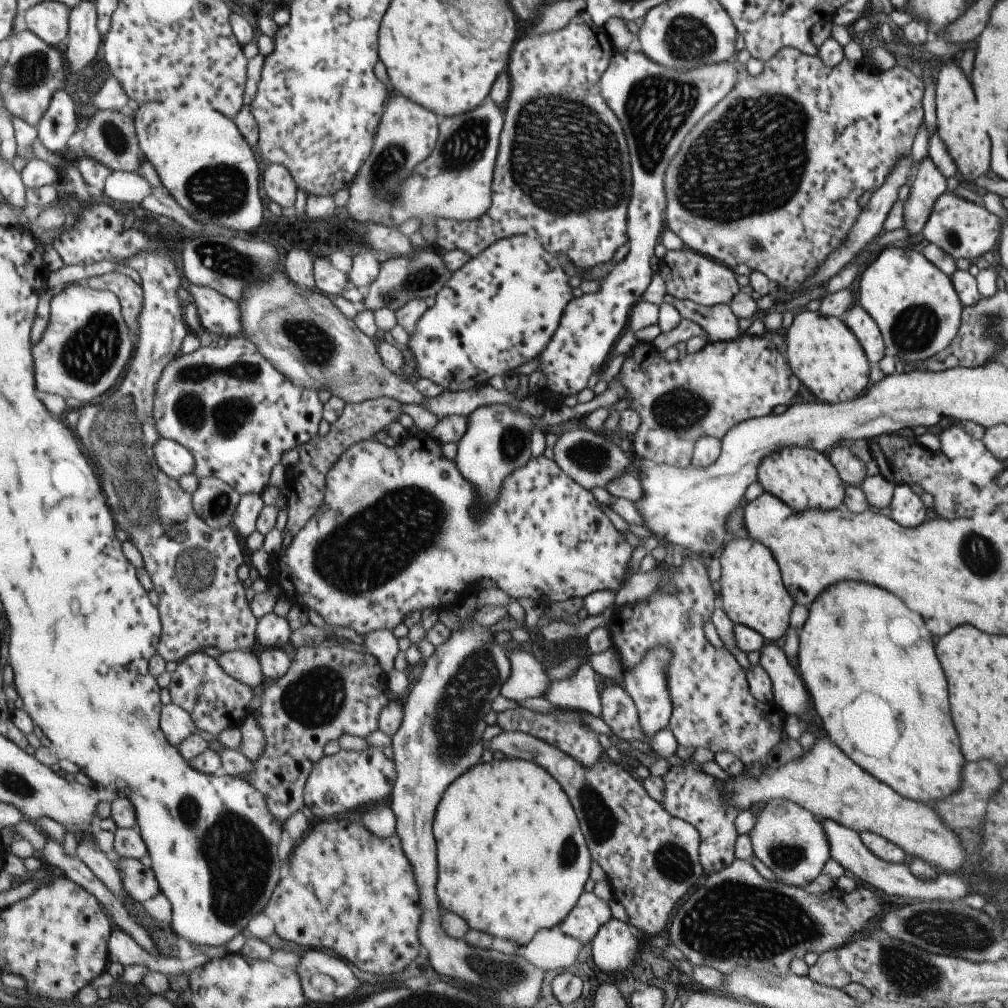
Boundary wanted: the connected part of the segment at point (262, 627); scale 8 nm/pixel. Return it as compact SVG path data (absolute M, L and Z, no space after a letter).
M275 613L264 614L257 619L255 627L255 642L263 648L283 648L289 641L289 625L285 617Z

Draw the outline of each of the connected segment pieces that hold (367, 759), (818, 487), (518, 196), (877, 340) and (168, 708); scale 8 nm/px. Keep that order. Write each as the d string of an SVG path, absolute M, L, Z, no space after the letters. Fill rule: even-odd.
M371 746L361 752L339 749L315 761L305 779L302 800L314 818L322 821L325 816L343 814L365 804L377 804L378 800L390 796L395 773L393 760L386 758L382 749Z
M799 446L781 448L765 456L757 466L757 482L764 492L783 500L793 512L805 512L807 508L833 510L843 503L846 487L824 453Z
M585 10L557 32L535 36L524 33L517 38L507 64L511 90L505 102L505 124L495 154L489 208L483 216L469 222L433 220L433 245L440 253L461 250L472 257L511 234L535 232L537 236L545 236L542 244L545 251L563 254L577 268L590 269L611 260L613 252L627 244L626 208L631 196L631 172L623 130L601 95L589 96L587 92L589 84L600 80L615 53L605 29L596 27ZM519 224L525 224L525 228L519 230Z
M857 304L843 312L843 324L857 338L869 364L877 364L884 355L885 347L875 321Z
M171 702L161 705L158 724L165 740L174 747L189 734L197 732L189 714Z

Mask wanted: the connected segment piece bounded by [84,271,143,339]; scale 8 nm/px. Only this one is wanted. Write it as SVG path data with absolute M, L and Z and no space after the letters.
M109 272L88 278L84 282L89 287L97 290L111 291L121 308L121 314L129 332L135 336L138 334L137 316L143 302L143 290L129 276L120 272Z

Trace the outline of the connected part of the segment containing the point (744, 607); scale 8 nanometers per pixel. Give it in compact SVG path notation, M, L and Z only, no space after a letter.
M747 537L734 538L722 545L723 549L718 557L718 582L723 613L733 625L746 626L760 633L765 640L773 642L781 638L789 626L789 612L793 608L793 600L783 586L773 554L763 544Z

